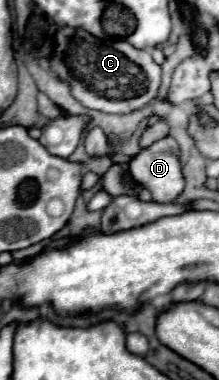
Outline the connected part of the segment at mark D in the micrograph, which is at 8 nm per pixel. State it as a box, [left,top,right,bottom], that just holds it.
[132,135,184,201]

